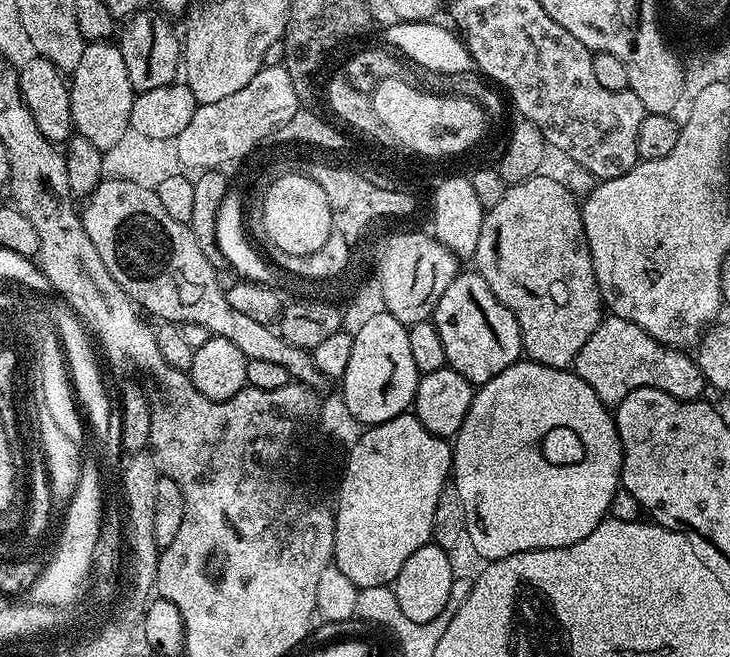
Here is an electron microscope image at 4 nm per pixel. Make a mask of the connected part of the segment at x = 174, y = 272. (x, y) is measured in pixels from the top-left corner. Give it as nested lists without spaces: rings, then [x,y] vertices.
[[[104,178],[84,205],[84,229],[90,234],[90,242],[94,242],[94,250],[98,250],[98,258],[106,262],[106,270],[110,270],[114,282],[122,286],[132,303],[143,311],[145,308],[149,317],[157,316],[157,321],[177,326],[198,322],[198,326],[206,326],[213,336],[234,342],[248,361],[275,362],[286,366],[295,383],[313,390],[325,387],[324,375],[314,366],[309,349],[290,346],[275,327],[254,322],[254,318],[246,318],[246,314],[238,314],[238,310],[230,306],[228,293],[216,285],[212,277],[214,270],[210,262],[206,262],[198,242],[194,242],[194,234],[188,225],[174,222],[174,218],[162,210],[154,188]]]

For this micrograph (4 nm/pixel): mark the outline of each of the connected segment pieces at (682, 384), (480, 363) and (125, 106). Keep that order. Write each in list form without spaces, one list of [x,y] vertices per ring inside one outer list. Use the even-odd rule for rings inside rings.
[[[608,314],[598,330],[586,338],[586,346],[578,350],[574,371],[609,406],[620,404],[630,390],[639,388],[657,388],[679,400],[699,400],[705,395],[706,381],[699,363],[688,355],[687,351],[658,342],[642,326]]]
[[[475,270],[461,271],[456,275],[454,282],[446,286],[446,294],[438,298],[436,311],[430,319],[436,325],[438,334],[442,334],[447,367],[462,374],[462,378],[469,380],[473,386],[490,382],[490,378],[502,374],[506,366],[521,359],[520,327],[514,314],[510,314],[510,310],[506,310],[506,306],[494,298],[494,290],[486,286],[480,273]]]
[[[89,41],[82,52],[78,66],[71,71],[69,81],[72,127],[101,152],[112,148],[130,127],[131,110],[136,93],[130,86],[129,74],[119,45],[111,41]]]

